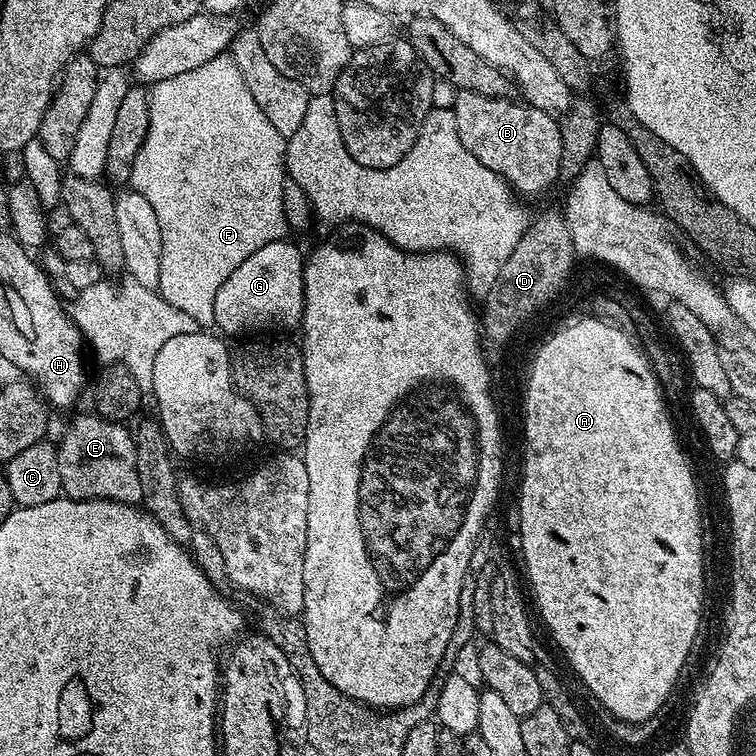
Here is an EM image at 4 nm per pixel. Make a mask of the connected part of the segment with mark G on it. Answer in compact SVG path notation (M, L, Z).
M284 240L262 246L218 288L214 298L213 325L218 326L223 335L299 325L304 312L305 259L303 251L294 246L284 250L284 246Z

